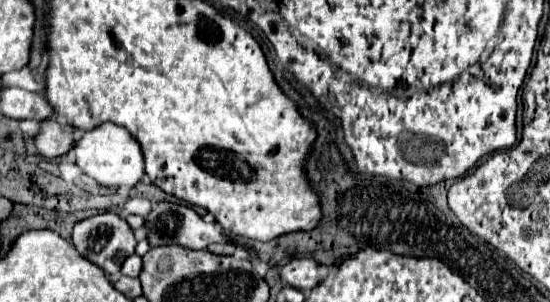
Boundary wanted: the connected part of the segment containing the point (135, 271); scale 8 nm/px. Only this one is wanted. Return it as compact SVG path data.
M139 255L127 257L127 261L121 267L121 273L123 275L139 275L139 271L141 271L141 257Z

